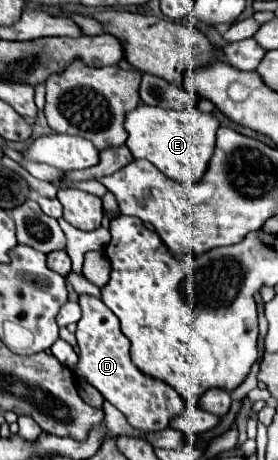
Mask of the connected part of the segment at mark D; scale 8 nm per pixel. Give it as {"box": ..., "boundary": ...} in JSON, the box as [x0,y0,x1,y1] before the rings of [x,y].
{"box":[73,296,187,432],"boundary":[[[81,296],[79,304],[83,316],[77,322],[75,332],[79,346],[79,362],[75,364],[73,374],[85,378],[91,386],[95,386],[103,398],[107,398],[111,404],[115,404],[117,410],[125,414],[131,426],[147,432],[167,428],[171,418],[187,410],[183,398],[165,382],[147,378],[133,366],[129,358],[129,340],[121,332],[117,316],[113,316],[111,310],[99,298]]]}

